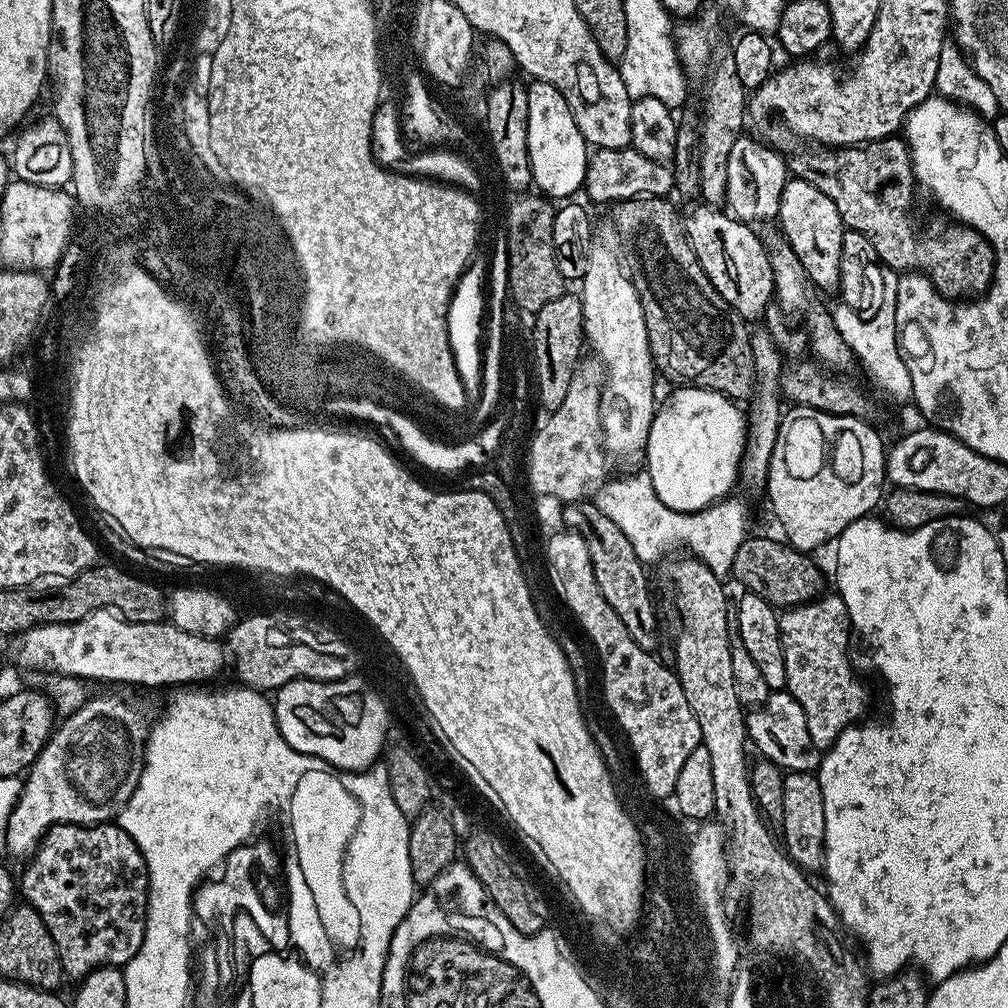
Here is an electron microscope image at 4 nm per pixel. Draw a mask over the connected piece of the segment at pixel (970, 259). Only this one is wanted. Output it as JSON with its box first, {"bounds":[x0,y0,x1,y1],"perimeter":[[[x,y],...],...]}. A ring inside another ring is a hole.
{"bounds":[790,135,996,302],"perimeter":[[[899,135],[887,136],[881,140],[871,140],[869,144],[854,144],[850,148],[821,147],[817,156],[796,156],[790,160],[790,168],[799,179],[810,182],[834,206],[842,218],[845,229],[866,234],[876,251],[877,261],[881,265],[893,268],[896,274],[919,272],[932,281],[932,285],[948,300],[956,302],[961,298],[976,298],[987,292],[992,284],[992,275],[996,269],[996,255],[988,239],[969,224],[949,223],[945,230],[936,224],[929,232],[912,228],[912,188],[917,187],[916,176],[912,173],[912,153],[908,151],[907,140]]]}

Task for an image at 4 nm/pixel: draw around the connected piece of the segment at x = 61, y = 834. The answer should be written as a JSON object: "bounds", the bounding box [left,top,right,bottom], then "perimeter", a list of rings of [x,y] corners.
{"bounds":[18,823,148,978],"perimeter":[[[119,823],[56,824],[32,853],[24,873],[18,876],[18,892],[46,922],[58,950],[65,977],[83,978],[95,968],[123,966],[142,946],[148,909],[148,867],[138,846]]]}

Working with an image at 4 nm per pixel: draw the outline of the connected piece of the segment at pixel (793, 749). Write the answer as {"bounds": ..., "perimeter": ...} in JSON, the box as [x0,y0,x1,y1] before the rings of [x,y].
{"bounds":[747,690,822,773],"perimeter":[[[776,690],[769,695],[768,701],[747,713],[747,739],[757,748],[763,759],[774,762],[784,772],[815,773],[822,759],[821,749],[814,746],[810,730],[806,730],[806,714],[802,706],[786,690]]]}

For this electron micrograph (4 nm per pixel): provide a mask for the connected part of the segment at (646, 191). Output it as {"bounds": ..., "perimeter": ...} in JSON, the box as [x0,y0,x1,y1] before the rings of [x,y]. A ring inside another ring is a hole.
{"bounds":[583,147,676,204],"perimeter":[[[634,147],[598,148],[588,157],[583,191],[596,204],[608,204],[622,200],[639,200],[642,196],[669,195],[676,187],[675,171],[665,161],[646,158]]]}

